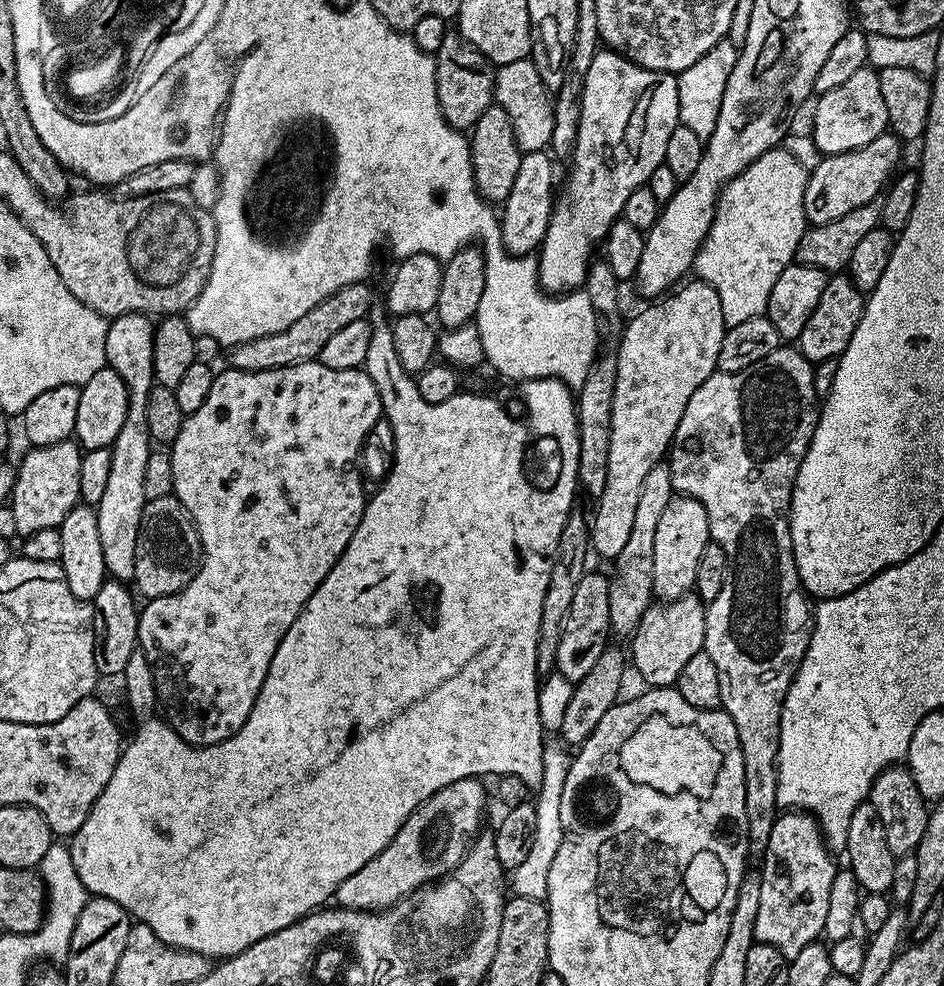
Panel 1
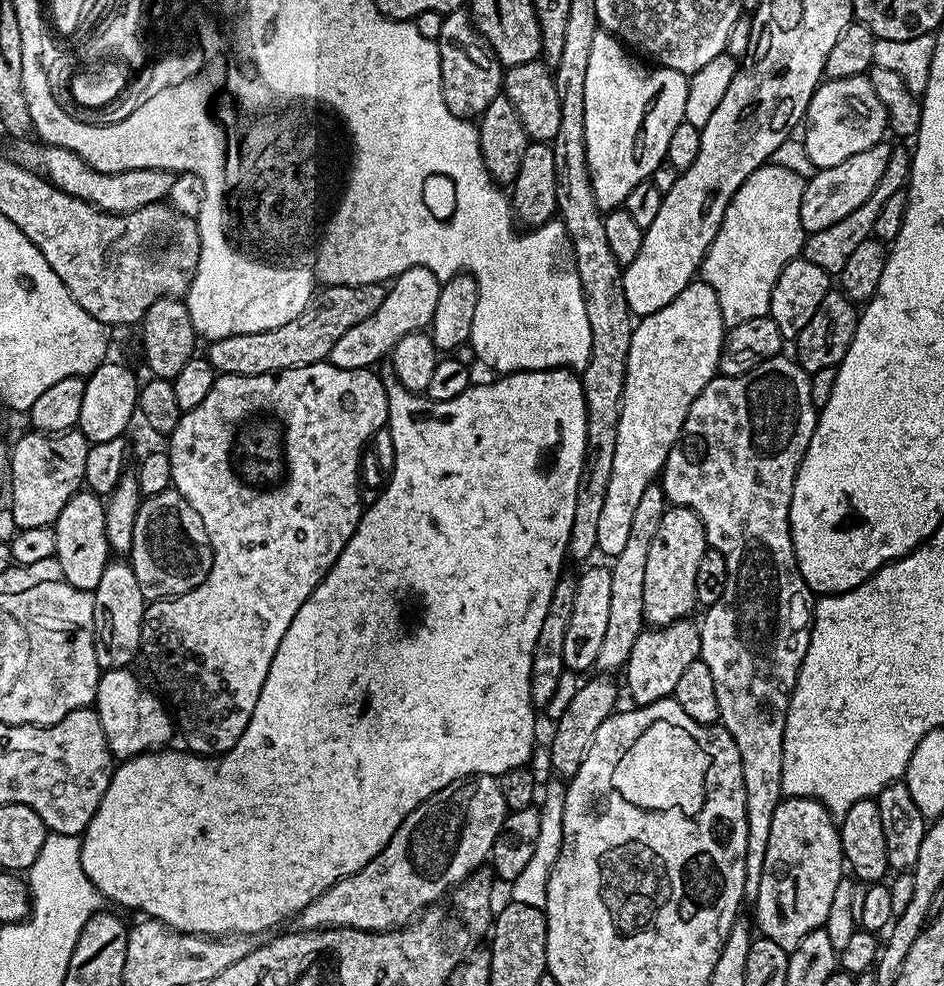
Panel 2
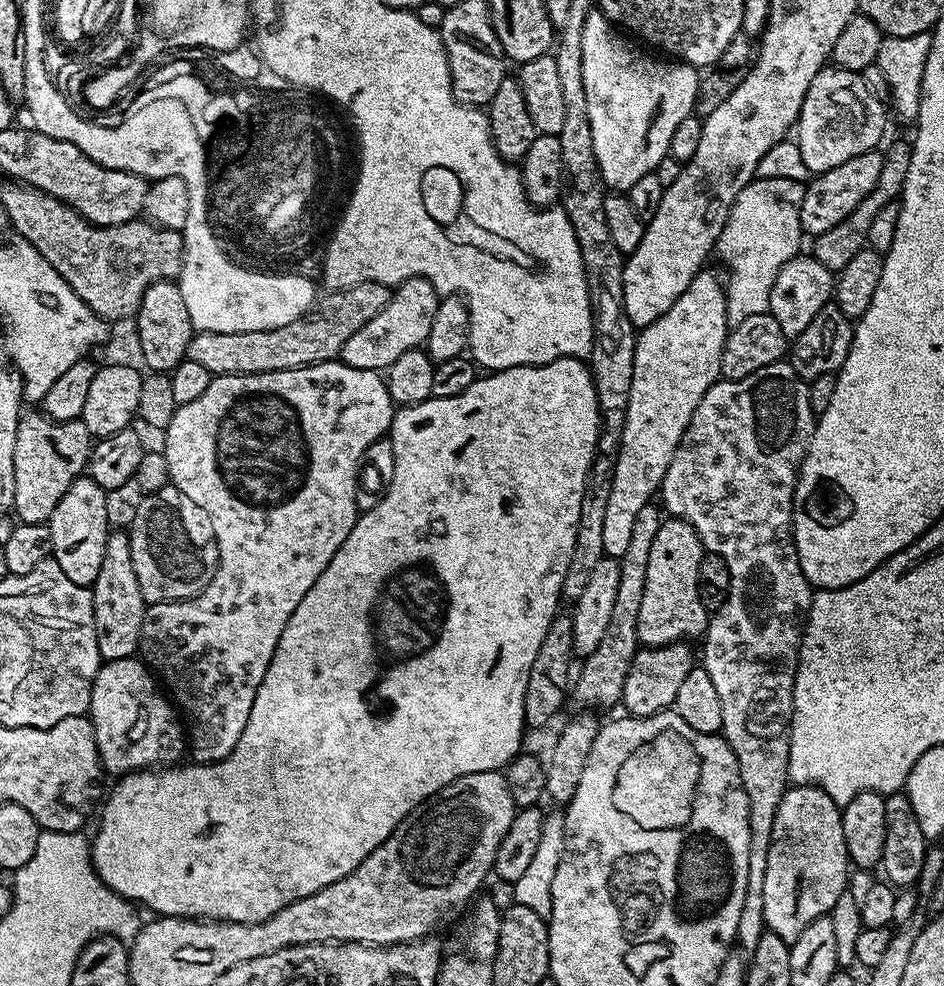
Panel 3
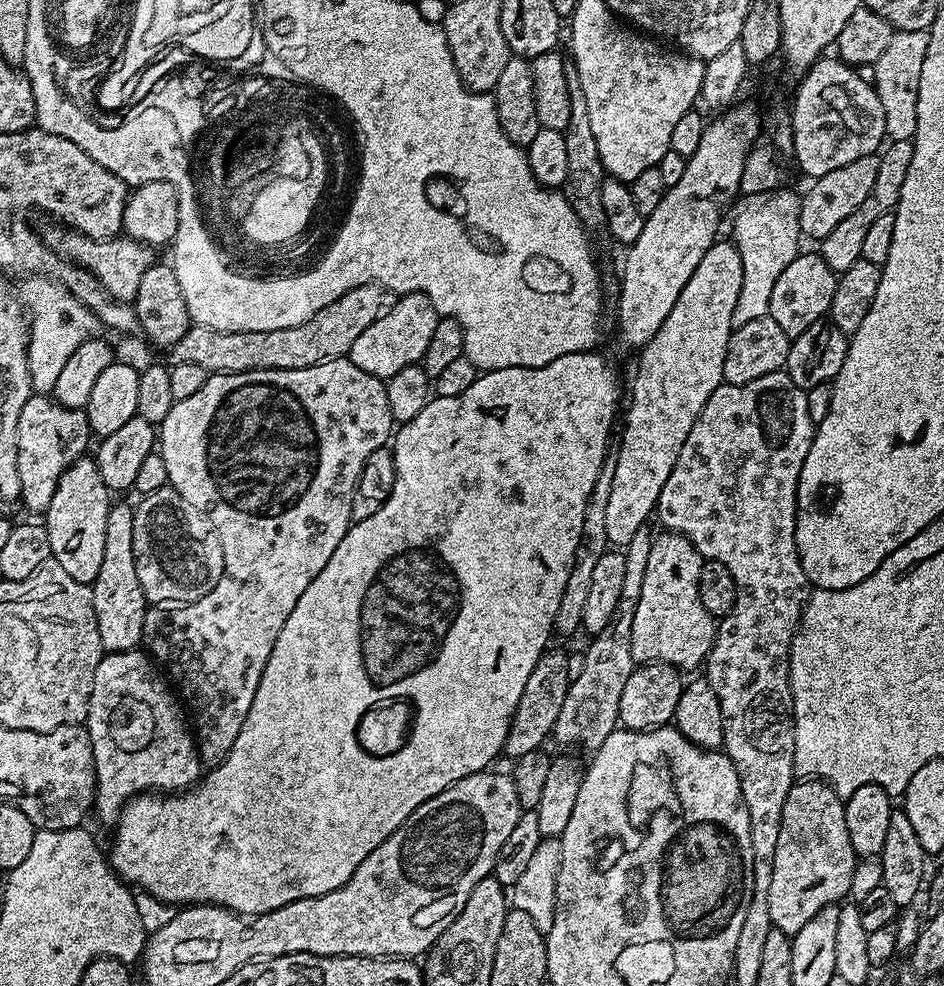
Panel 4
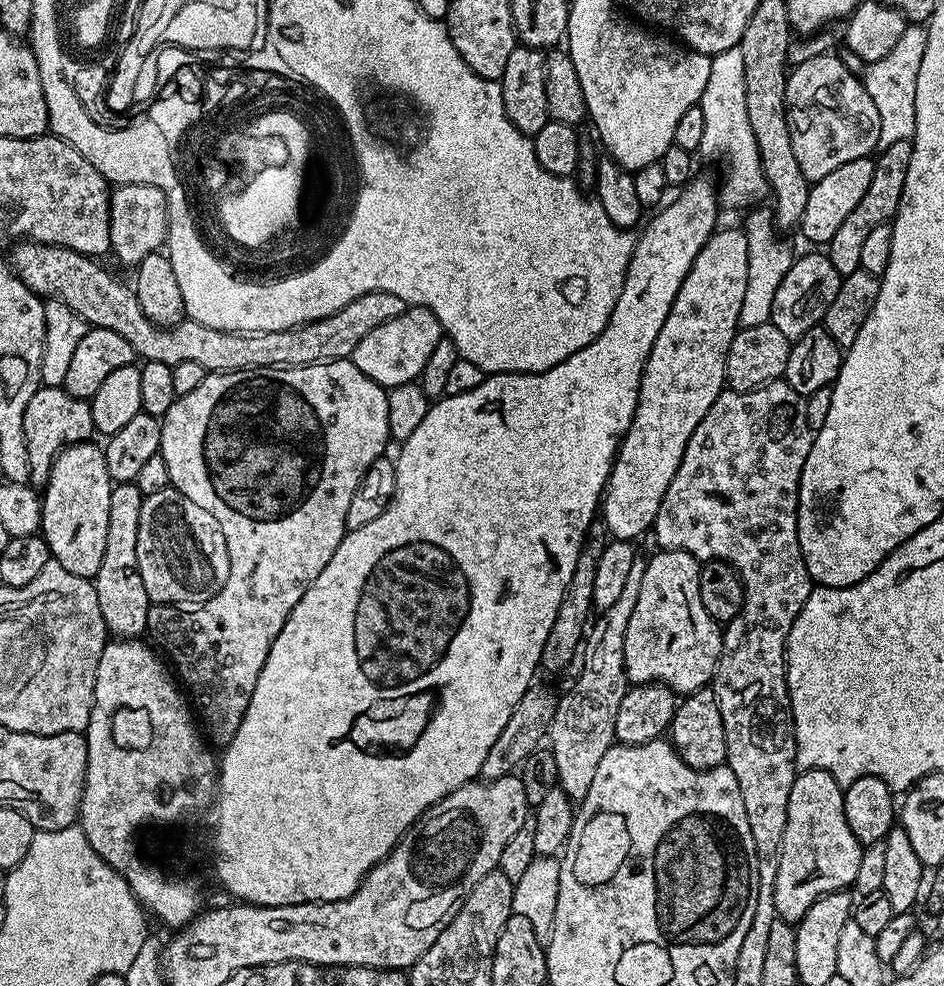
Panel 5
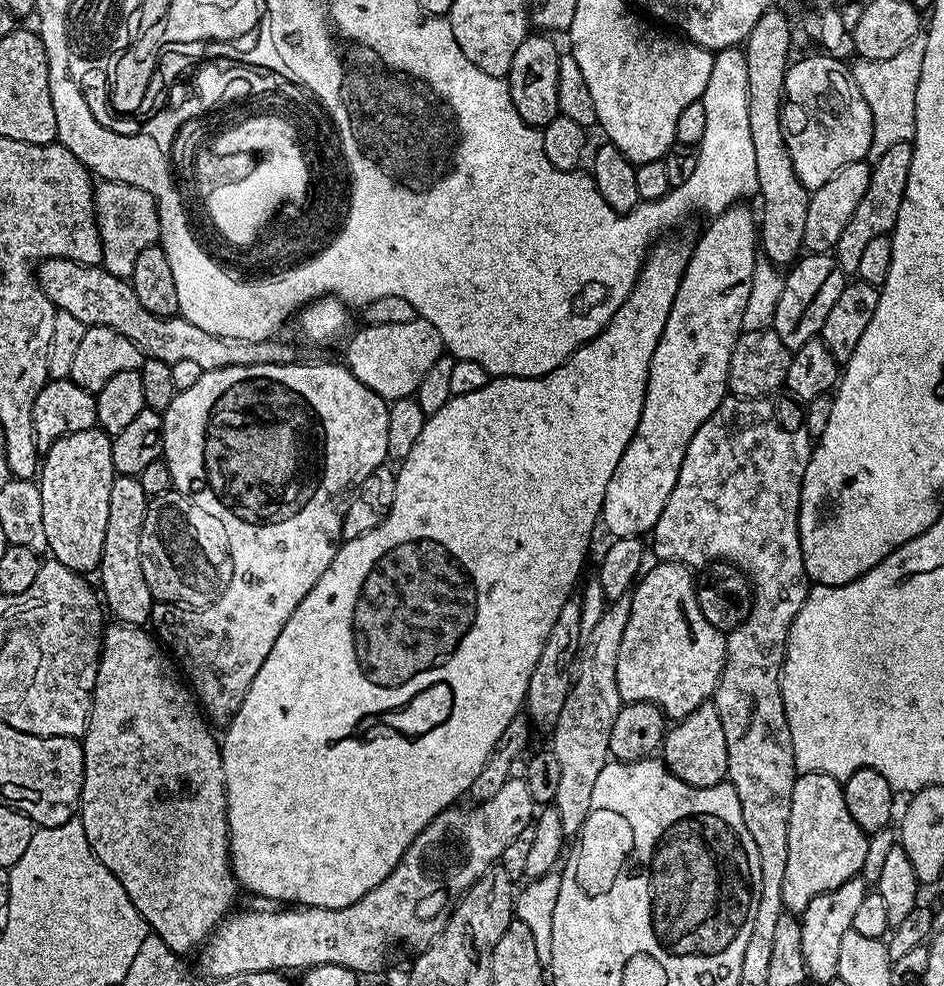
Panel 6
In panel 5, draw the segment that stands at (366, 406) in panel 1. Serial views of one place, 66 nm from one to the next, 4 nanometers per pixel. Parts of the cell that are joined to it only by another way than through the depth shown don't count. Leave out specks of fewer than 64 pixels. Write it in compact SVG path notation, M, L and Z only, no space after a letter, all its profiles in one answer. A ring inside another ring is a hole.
M351 358L325 364L311 364L301 368L255 368L245 372L214 372L209 374L195 390L190 390L190 394L176 397L168 412L162 417L160 428L161 442L158 454L166 458L166 466L170 470L172 479L171 487L179 490L186 498L190 498L190 502L202 506L202 510L214 514L218 526L222 526L222 538L226 538L230 570L224 585L209 600L204 600L201 604L188 607L152 604L148 609L146 632L149 637L152 635L151 643L163 653L167 663L174 669L179 683L186 689L207 739L213 745L216 743L220 744L219 746L226 746L232 741L234 734L238 734L238 726L242 726L246 706L250 706L250 694L254 694L258 674L262 674L262 666L266 662L266 654L270 654L270 646L274 646L274 638L282 634L282 626L286 626L294 606L302 602L302 594L306 594L314 578L318 578L318 574L326 570L326 562L334 558L334 550L338 550L346 531L346 510L350 510L350 502L366 470L380 456L385 455L384 447L390 444L388 393L381 384L362 374L362 370L358 370L358 366Z

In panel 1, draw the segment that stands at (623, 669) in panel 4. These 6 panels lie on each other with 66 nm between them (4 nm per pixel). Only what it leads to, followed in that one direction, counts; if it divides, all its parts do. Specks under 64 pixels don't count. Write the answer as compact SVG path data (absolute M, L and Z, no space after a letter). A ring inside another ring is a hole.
M661 462L646 474L642 481L642 491L638 493L638 506L634 510L634 523L630 529L630 539L622 554L614 561L616 569L610 572L610 629L624 638L631 637L638 622L642 622L642 614L654 603L654 537L658 530L658 521L666 511L666 505L672 501L672 479L667 463Z

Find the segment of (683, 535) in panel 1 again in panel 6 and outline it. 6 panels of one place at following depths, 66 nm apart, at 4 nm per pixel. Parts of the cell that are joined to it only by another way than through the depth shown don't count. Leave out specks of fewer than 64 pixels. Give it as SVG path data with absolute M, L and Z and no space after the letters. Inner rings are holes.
M673 560L653 563L653 568L643 573L639 577L638 583L635 585L634 591L631 593L632 605L630 606L630 618L626 622L626 630L622 634L622 646L618 646L618 694L621 701L633 704L634 702L646 702L647 704L657 704L665 717L669 721L675 722L683 720L685 716L689 716L694 710L698 710L698 706L709 703L715 697L716 687L720 681L720 675L724 669L724 655L728 653L728 642L725 633L719 632L714 626L710 626L710 622L706 622L706 614L702 614L702 610L698 606L698 598L696 597L696 581L693 569L686 564L679 564Z

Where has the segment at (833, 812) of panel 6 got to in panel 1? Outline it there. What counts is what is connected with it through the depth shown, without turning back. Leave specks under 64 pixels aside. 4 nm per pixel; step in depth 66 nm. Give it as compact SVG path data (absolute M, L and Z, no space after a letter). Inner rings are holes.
M784 810L777 815L762 859L764 868L759 869L762 894L754 934L759 943L774 946L774 950L791 958L824 936L830 882L834 882L838 865L832 861L833 853L828 851L815 819L803 810Z

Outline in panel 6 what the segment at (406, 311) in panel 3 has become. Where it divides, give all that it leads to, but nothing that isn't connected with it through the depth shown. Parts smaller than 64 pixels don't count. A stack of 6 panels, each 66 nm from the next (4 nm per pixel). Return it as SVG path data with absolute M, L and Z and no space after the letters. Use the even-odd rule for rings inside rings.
M419 318L401 324L369 324L361 329L361 332L353 334L352 341L348 344L346 367L352 371L354 378L358 378L358 382L370 386L370 390L389 402L411 397L422 378L426 378L426 370L430 370L430 366L434 366L434 362L438 362L438 358L446 352L438 330L434 330L430 322Z

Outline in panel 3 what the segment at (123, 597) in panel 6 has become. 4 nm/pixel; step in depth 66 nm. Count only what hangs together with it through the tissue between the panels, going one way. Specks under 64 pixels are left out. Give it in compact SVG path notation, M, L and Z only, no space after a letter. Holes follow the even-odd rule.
M109 531L106 550L102 554L102 570L98 570L98 578L90 586L98 650L100 659L104 662L127 656L135 657L140 646L140 631L146 605L142 598L142 590L138 586L138 574L134 574L128 537L127 531Z

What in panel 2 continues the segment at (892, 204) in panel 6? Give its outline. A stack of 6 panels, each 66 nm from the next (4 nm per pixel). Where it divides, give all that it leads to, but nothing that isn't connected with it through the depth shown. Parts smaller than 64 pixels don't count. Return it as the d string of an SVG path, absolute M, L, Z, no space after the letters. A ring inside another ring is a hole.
M898 146L893 147L890 162L886 162L886 171L883 172L878 186L874 186L874 194L870 194L870 198L866 198L866 202L862 202L862 206L858 206L858 210L854 210L854 214L846 214L846 218L842 218L842 222L834 222L834 226L826 226L826 230L807 233L802 245L803 259L814 262L814 266L822 266L822 270L826 270L830 274L840 273L842 266L846 266L846 261L850 258L852 251L861 242L866 242L872 236L874 222L878 222L878 214L882 211L882 206L886 206L886 201L892 195L905 191L908 174L911 170L911 151L907 147L905 149L898 148Z

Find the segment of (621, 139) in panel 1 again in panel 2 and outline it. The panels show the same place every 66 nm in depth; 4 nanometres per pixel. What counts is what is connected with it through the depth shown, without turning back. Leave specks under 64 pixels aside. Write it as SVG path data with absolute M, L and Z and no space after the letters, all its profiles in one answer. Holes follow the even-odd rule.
M599 30L594 34L594 42L590 45L590 63L588 69L586 69L586 162L588 163L588 173L590 174L590 182L594 190L596 205L602 210L621 207L626 194L630 194L630 190L634 190L634 186L638 186L638 182L649 179L652 171L659 164L665 163L668 155L668 147L670 146L670 138L674 134L674 129L684 121L686 94L688 93L688 76L678 70L670 70L669 68L661 68L659 66L643 68L639 62L641 63L612 33Z

